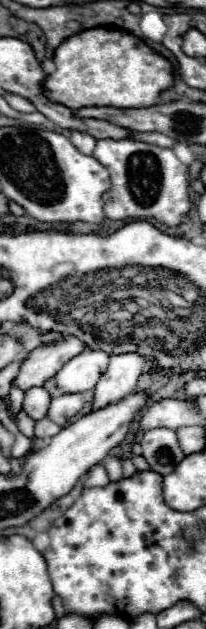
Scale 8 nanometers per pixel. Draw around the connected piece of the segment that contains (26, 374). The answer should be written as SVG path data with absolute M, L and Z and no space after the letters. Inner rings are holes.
M64 336L60 342L42 344L36 350L30 352L30 356L24 360L16 384L22 390L28 390L32 386L42 386L46 380L50 380L70 358L84 352L86 344L78 340L76 336Z

